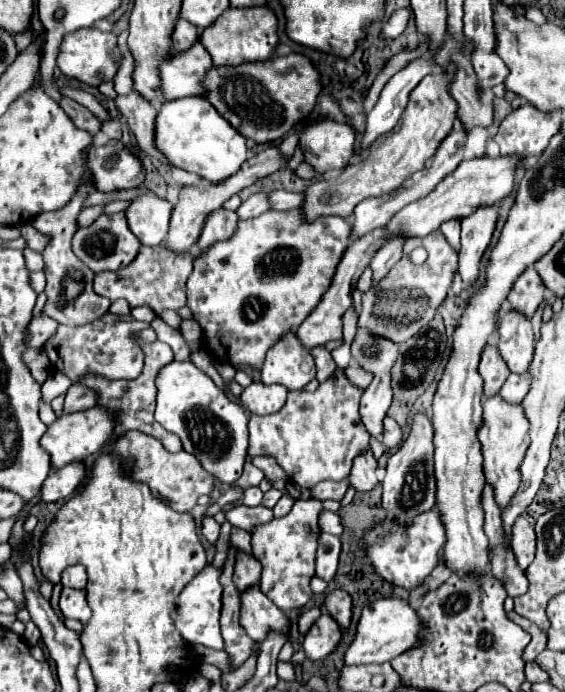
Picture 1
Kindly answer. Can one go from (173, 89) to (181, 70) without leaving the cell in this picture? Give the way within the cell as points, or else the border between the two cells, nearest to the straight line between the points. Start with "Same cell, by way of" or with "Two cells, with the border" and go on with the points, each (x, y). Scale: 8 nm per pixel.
Same cell, by way of (178, 79)

